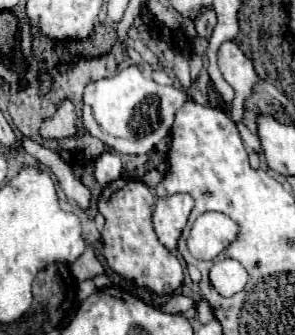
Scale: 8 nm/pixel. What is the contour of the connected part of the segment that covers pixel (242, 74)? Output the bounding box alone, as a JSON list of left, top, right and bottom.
[219,42,259,122]

